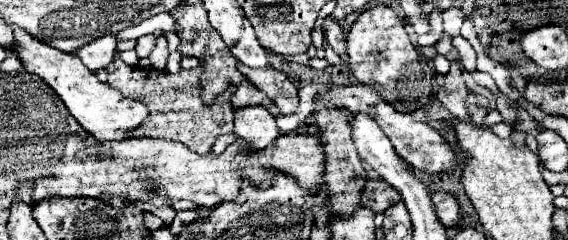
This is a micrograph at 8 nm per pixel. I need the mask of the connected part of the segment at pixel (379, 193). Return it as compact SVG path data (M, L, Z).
M367 179L361 203L365 207L369 207L373 213L381 213L389 205L397 203L399 199L401 199L399 191L395 191L387 181L383 181L383 179Z

